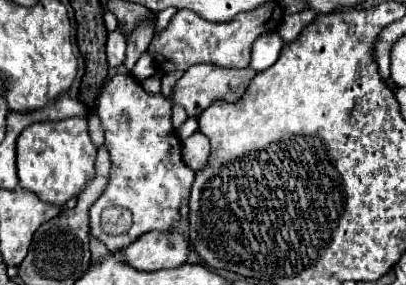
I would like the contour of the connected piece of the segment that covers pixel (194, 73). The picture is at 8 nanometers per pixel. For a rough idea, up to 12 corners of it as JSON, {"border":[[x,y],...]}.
{"border":[[213,63],[189,67],[173,103],[195,117],[215,101],[235,103],[259,71]]}

